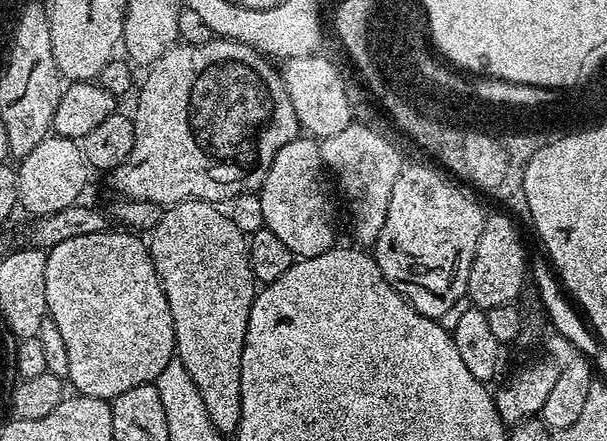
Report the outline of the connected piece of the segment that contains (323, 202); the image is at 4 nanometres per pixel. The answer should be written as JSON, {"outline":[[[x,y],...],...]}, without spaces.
{"outline":[[[302,139],[288,141],[276,154],[259,195],[265,228],[272,230],[272,234],[292,250],[295,258],[319,256],[336,244],[334,204],[326,189],[327,173],[322,163],[322,149],[313,139]]]}

